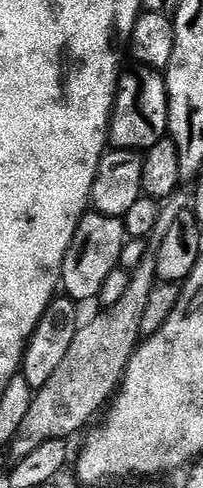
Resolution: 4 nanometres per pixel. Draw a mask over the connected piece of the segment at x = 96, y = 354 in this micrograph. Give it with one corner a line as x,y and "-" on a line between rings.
137,237
137,245
133,244
133,247
130,247
126,242
124,248
127,255
121,255
121,257
133,257
133,261
131,261
133,265
128,269
129,281
125,293
113,306
104,308
97,317
85,324
81,323
76,328
71,345
63,356
63,360
53,371
49,381
39,390
36,390
31,400
29,412
37,419
29,421
29,425
25,429
37,429
37,439
45,441
67,439
67,436
77,432
98,410
99,413
112,398
117,387
120,386
125,367
141,339
142,332
140,333
141,323
139,319
146,311
153,293
153,285
157,283
157,253
160,244
155,239
148,239

